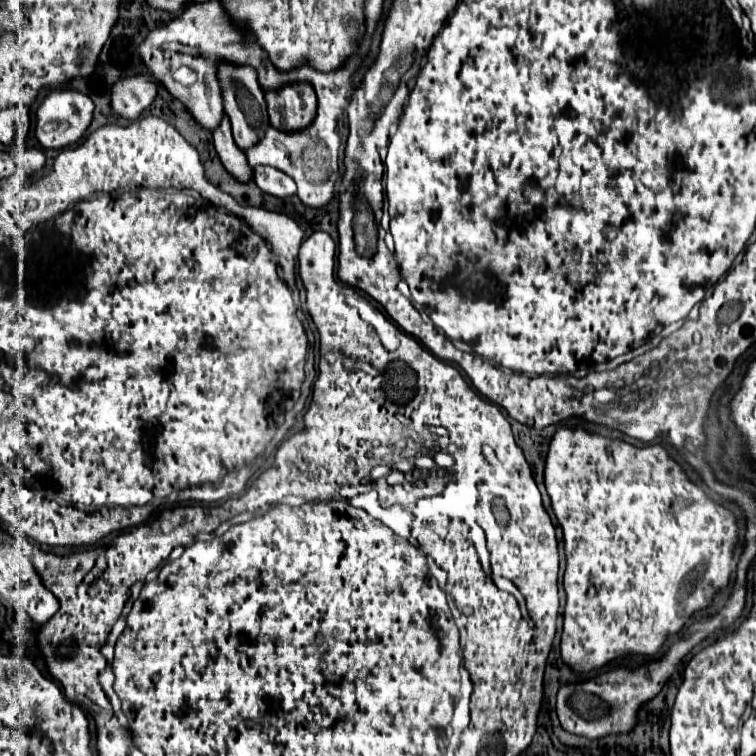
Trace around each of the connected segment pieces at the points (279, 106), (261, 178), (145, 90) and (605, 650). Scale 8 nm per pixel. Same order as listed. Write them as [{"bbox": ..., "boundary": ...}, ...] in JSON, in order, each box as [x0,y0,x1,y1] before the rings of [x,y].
[{"bbox":[266,82,316,130],"boundary":[[[306,82],[284,86],[278,92],[266,92],[266,102],[268,102],[270,124],[276,130],[304,130],[304,126],[310,126],[316,114],[316,94],[314,88]]]},{"bbox":[254,166,296,198],"boundary":[[[256,166],[254,168],[254,182],[264,194],[276,196],[276,198],[290,198],[296,194],[296,184],[290,176],[284,172],[270,168],[270,166]]]},{"bbox":[112,76,156,120],"boundary":[[[150,76],[122,78],[112,86],[112,110],[126,120],[136,120],[154,98],[156,84]]]},{"bbox":[546,428,738,674],"boundary":[[[558,428],[550,450],[546,456],[546,490],[552,500],[552,510],[564,530],[564,548],[566,548],[566,572],[564,572],[564,590],[566,590],[566,610],[564,610],[564,632],[562,632],[562,644],[560,654],[564,664],[568,664],[574,672],[586,674],[590,670],[602,668],[614,660],[620,660],[622,656],[654,656],[662,650],[662,644],[666,642],[668,634],[680,632],[684,622],[698,612],[712,604],[714,596],[718,592],[728,592],[730,584],[730,572],[732,572],[732,558],[738,542],[738,524],[736,516],[712,500],[698,484],[690,482],[686,470],[670,458],[668,450],[662,444],[650,444],[650,446],[632,446],[622,440],[610,440],[600,434],[590,434],[584,428]]]}]

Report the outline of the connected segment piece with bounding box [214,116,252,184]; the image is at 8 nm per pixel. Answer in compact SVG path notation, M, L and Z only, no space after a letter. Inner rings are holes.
M224 116L222 124L214 130L214 146L224 164L224 168L242 184L252 180L252 168L246 166L246 154L236 146L232 138L230 120Z

